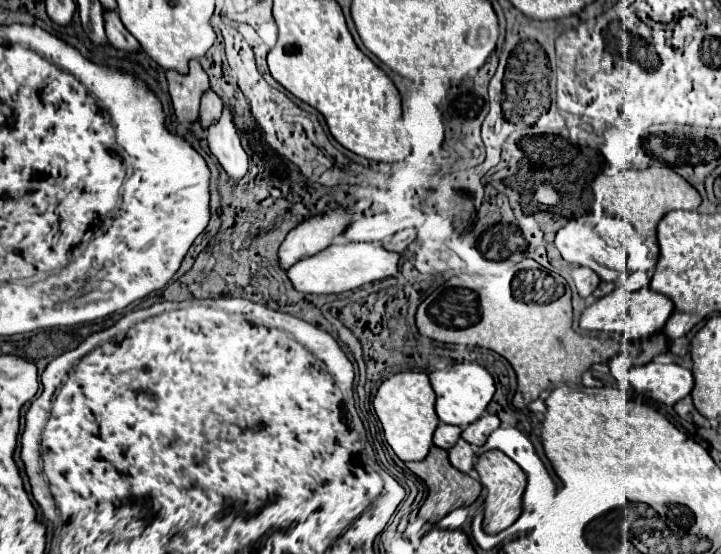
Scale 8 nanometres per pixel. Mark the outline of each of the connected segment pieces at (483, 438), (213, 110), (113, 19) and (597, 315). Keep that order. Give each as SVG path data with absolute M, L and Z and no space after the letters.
M483 414L479 420L475 420L473 424L469 424L469 426L463 430L461 438L467 440L469 444L473 444L473 446L483 446L483 444L487 442L489 434L491 434L493 430L497 430L499 426L501 426L501 420L499 420L497 416L493 416L493 414Z
M211 88L205 90L201 98L201 112L199 112L199 120L203 128L207 128L213 120L217 120L217 116L221 116L221 110L223 110L221 98Z
M105 10L103 12L103 18L105 18L105 32L107 32L107 38L109 42L117 48L117 50L125 50L125 52L131 52L131 50L139 50L139 42L133 38L133 34L123 26L119 14L115 10Z
M615 288L611 294L599 298L593 306L585 308L585 312L581 314L579 326L583 330L621 332L625 340L639 340L639 338L661 332L671 314L673 314L673 302L667 296L663 296L651 288L641 288L635 292Z

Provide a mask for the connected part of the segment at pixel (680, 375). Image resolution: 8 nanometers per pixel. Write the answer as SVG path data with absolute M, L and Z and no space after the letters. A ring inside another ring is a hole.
M649 362L645 366L635 366L627 374L629 384L655 400L673 406L675 402L683 400L693 390L693 374L691 370L679 364L657 364Z

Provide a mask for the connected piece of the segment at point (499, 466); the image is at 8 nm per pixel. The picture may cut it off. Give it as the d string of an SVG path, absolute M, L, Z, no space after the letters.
M487 450L477 458L475 470L479 472L481 484L489 490L489 512L487 512L487 500L485 500L485 520L483 520L483 530L489 534L499 534L501 530L509 528L519 516L521 516L521 502L523 502L523 492L527 488L527 476L525 472L501 450Z

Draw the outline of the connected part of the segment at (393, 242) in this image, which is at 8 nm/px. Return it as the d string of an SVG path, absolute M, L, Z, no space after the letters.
M399 231L392 236L389 242L384 243L384 246L387 250L402 253L415 240L416 236L414 235L416 233L411 233L411 238L408 239L403 232Z

